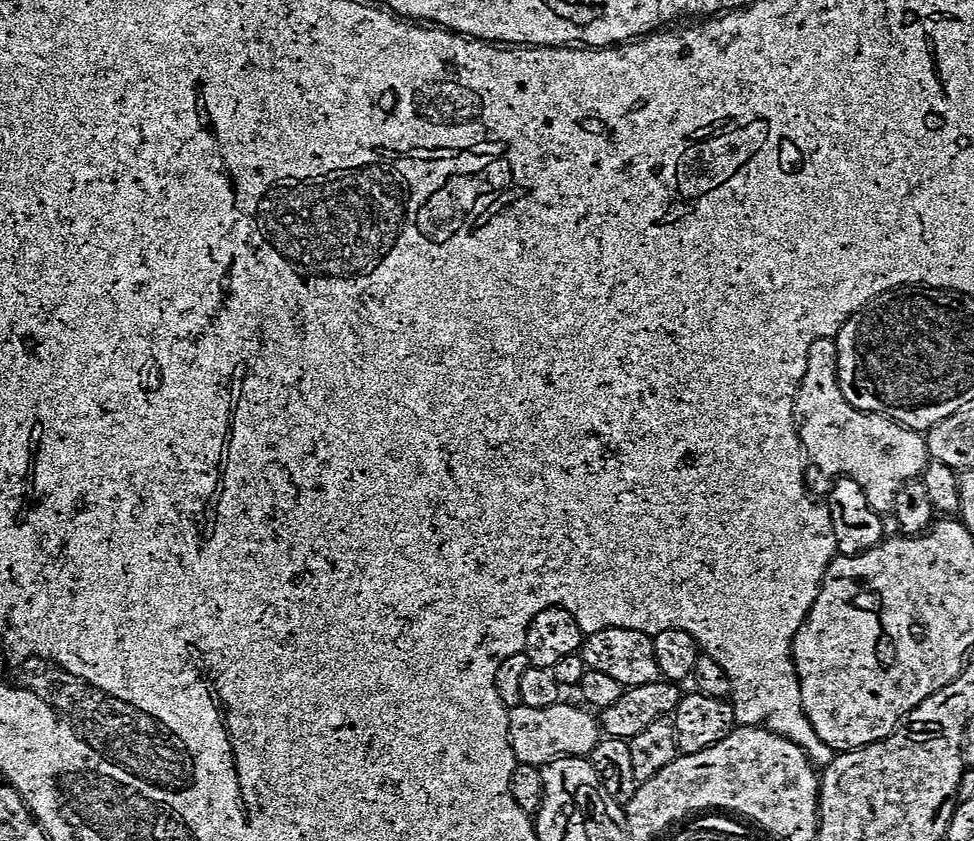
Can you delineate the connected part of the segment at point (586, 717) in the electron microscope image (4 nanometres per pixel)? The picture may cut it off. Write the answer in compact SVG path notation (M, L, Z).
M561 702L546 708L530 708L521 704L515 705L510 712L510 730L508 739L512 741L512 749L516 755L517 761L524 764L540 764L547 766L552 760L561 760L564 756L583 756L591 757L597 744L602 739L601 721L595 716L592 717L587 707L575 708L572 704Z

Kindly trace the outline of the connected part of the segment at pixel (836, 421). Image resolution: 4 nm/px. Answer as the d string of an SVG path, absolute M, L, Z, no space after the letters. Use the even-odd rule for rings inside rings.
M835 339L819 340L808 355L806 378L800 384L796 395L796 427L800 430L800 442L807 459L816 463L816 468L824 476L831 478L848 477L858 482L865 491L873 511L879 514L891 513L896 506L898 494L909 481L923 477L924 467L930 464L928 441L912 428L903 428L891 420L891 415L879 412L863 412L846 400L840 385L838 370L838 350Z

